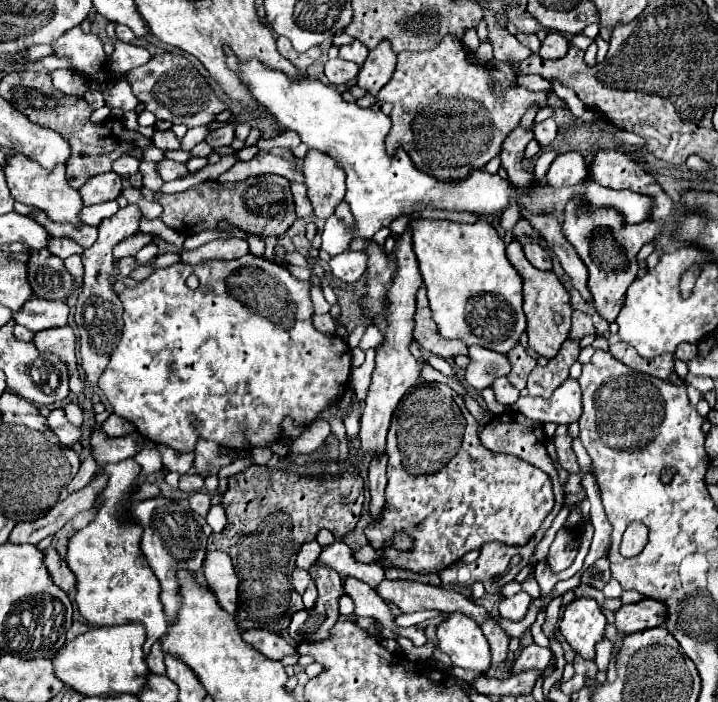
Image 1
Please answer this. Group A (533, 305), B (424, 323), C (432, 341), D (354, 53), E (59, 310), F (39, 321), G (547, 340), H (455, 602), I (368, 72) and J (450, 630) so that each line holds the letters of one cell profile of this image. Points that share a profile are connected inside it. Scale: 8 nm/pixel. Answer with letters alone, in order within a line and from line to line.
A G
B C
D
E F
H
I
J

